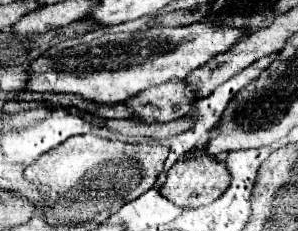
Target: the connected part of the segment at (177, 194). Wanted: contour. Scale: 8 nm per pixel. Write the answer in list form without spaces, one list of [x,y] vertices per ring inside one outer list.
[[[193,148],[169,168],[167,180],[159,188],[159,192],[179,208],[197,208],[217,200],[217,196],[221,196],[221,192],[227,186],[229,186],[229,172],[225,172],[225,164],[217,162],[211,156],[205,156],[201,148]]]

